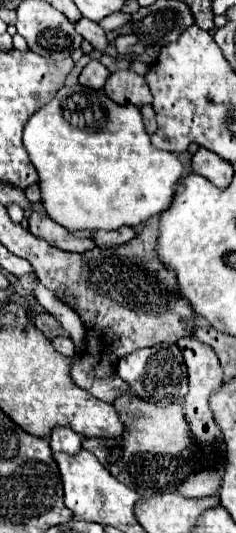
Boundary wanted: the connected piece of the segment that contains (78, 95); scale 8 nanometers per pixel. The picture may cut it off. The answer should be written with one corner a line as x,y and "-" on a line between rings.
80,85
62,87
48,105
28,119
24,127
24,147
38,171
42,205
48,217
68,231
108,231
120,229
122,225
136,227
170,207
174,185
182,177
178,157
152,147
138,107
116,105
102,91
90,91

